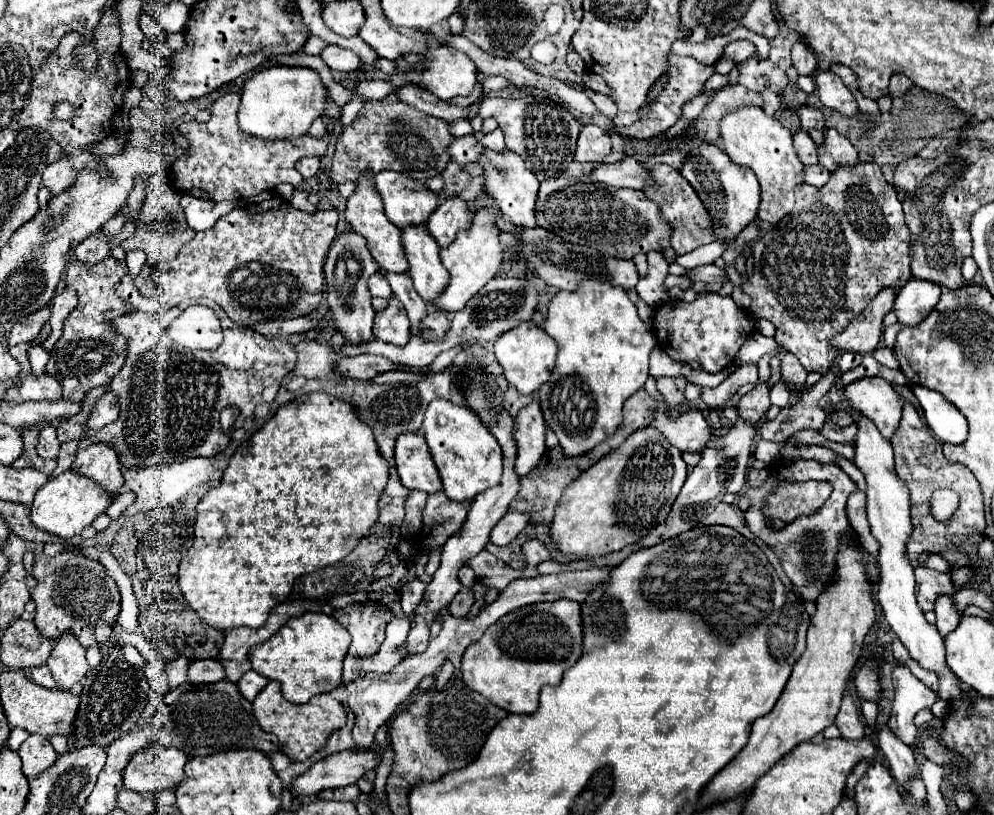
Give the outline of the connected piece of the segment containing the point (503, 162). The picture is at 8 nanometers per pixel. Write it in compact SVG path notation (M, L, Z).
M485 149L483 155L479 155L477 163L483 167L481 175L485 179L485 189L497 201L501 213L515 225L535 227L537 221L535 221L533 213L535 213L535 197L537 197L539 181L535 177L535 173L525 167L525 161L509 149L505 149L505 151Z

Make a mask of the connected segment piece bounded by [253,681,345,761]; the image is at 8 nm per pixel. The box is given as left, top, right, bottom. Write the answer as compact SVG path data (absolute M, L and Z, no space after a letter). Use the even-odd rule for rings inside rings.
M269 681L269 685L255 697L253 715L265 733L277 735L281 753L285 753L291 761L309 759L317 749L325 745L325 739L331 731L345 725L345 707L331 695L315 695L311 701L295 705L281 695L279 681Z

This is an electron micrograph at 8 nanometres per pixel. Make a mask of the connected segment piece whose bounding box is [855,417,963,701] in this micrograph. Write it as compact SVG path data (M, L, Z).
M867 417L857 419L857 443L855 443L855 465L861 469L861 473L867 479L867 517L871 525L873 537L879 541L879 569L881 569L881 581L877 585L877 601L885 613L887 623L895 631L895 635L901 639L901 643L907 647L911 659L919 661L921 667L931 669L939 675L939 699L957 699L961 697L963 689L957 677L947 669L945 653L943 653L943 637L939 635L935 625L929 625L923 617L923 611L919 611L919 605L915 601L915 579L913 579L913 567L907 557L907 539L911 537L913 523L911 523L911 501L909 501L909 489L903 479L895 473L893 463L893 447L891 441L885 439L875 423Z

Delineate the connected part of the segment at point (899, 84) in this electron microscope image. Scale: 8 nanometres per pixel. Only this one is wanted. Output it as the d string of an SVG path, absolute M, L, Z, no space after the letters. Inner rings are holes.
M893 73L891 81L889 81L889 95L891 95L891 97L899 97L899 95L903 95L909 87L911 87L911 81L909 81L905 75Z

